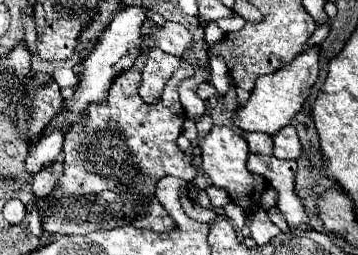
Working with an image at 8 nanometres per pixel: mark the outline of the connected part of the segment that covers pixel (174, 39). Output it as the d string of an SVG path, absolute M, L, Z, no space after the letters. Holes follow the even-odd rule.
M167 21L165 25L153 25L149 33L143 37L141 53L131 69L125 73L119 73L113 79L113 85L109 89L109 97L101 101L101 105L89 105L89 113L73 125L65 133L63 153L65 153L65 175L61 177L57 189L53 191L53 199L61 199L65 195L81 195L81 193L101 193L105 189L121 193L131 191L137 195L153 197L155 185L161 177L173 175L185 181L195 179L195 169L191 165L191 159L177 147L177 137L181 135L181 125L185 121L183 105L179 103L177 87L183 79L194 75L191 65L183 59L185 49L193 41L193 35L181 25ZM159 47L165 53L177 55L181 59L181 65L172 77L167 81L163 95L159 103L147 105L139 93L139 77L141 69L145 65L147 51Z

